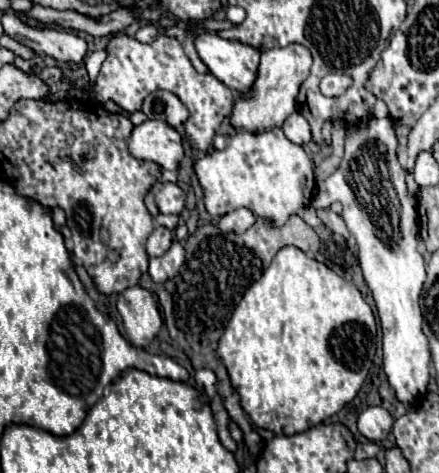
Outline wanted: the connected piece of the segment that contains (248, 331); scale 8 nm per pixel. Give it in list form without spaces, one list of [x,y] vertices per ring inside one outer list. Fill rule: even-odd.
[[[284,246],[272,260],[272,264],[264,270],[262,278],[252,284],[252,288],[248,288],[248,292],[242,296],[240,304],[236,306],[236,312],[232,314],[228,328],[224,330],[220,342],[218,342],[218,356],[222,358],[224,366],[228,368],[230,374],[230,382],[236,388],[236,392],[240,394],[240,404],[244,408],[244,412],[250,416],[252,424],[256,428],[264,428],[264,430],[272,430],[276,436],[294,436],[300,432],[310,430],[312,426],[322,424],[326,418],[330,418],[332,414],[336,414],[342,406],[346,406],[348,402],[354,400],[354,396],[358,394],[358,390],[362,388],[368,370],[372,366],[372,358],[376,352],[376,320],[374,314],[370,310],[370,306],[364,302],[362,294],[358,292],[358,288],[350,282],[346,282],[342,276],[338,276],[336,272],[332,272],[328,266],[324,266],[322,262],[308,258],[300,248],[296,246]]]

